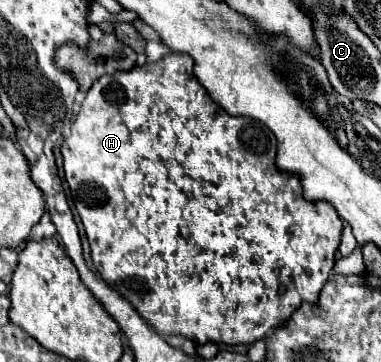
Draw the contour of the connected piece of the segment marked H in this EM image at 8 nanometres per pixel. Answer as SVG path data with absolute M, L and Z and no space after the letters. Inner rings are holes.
M168 52L154 64L134 66L128 72L120 70L116 74L100 76L88 90L72 124L72 132L62 142L60 152L64 158L64 172L72 192L72 202L84 224L96 270L108 286L118 290L124 298L128 298L128 302L132 302L132 306L136 306L136 312L158 334L178 334L198 344L252 344L262 340L270 328L284 324L302 302L314 304L318 300L318 294L334 266L334 252L340 244L340 216L336 210L330 210L328 202L320 202L320 208L316 208L314 202L308 202L302 196L300 180L276 166L276 136L270 128L252 118L244 120L244 116L230 116L224 108L212 102L207 90L195 77L194 60L188 54Z

